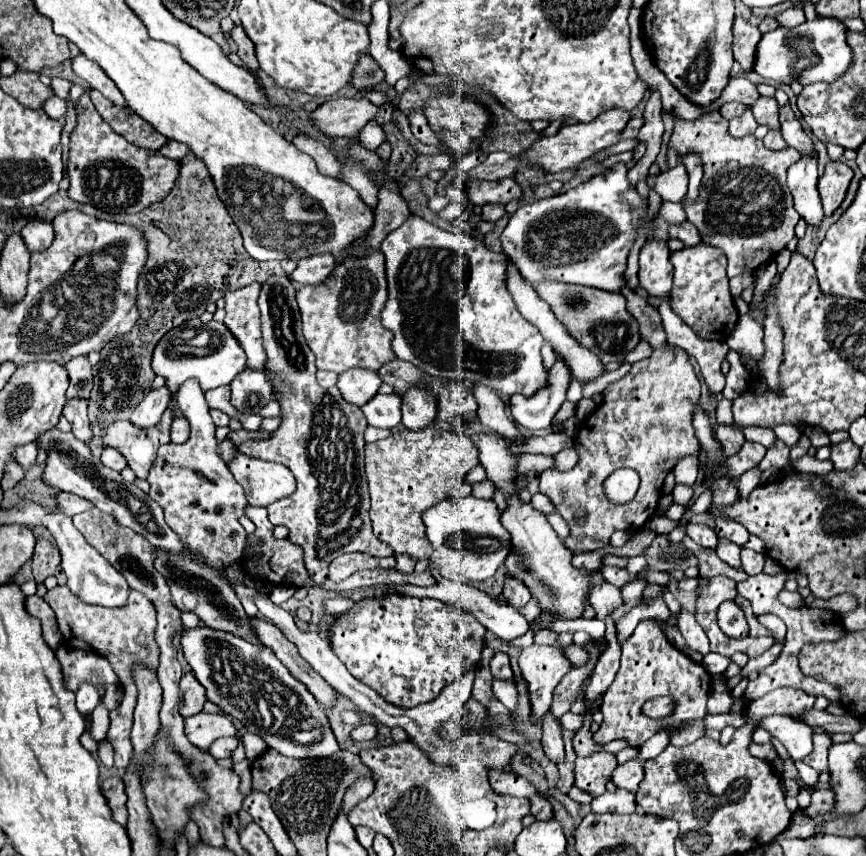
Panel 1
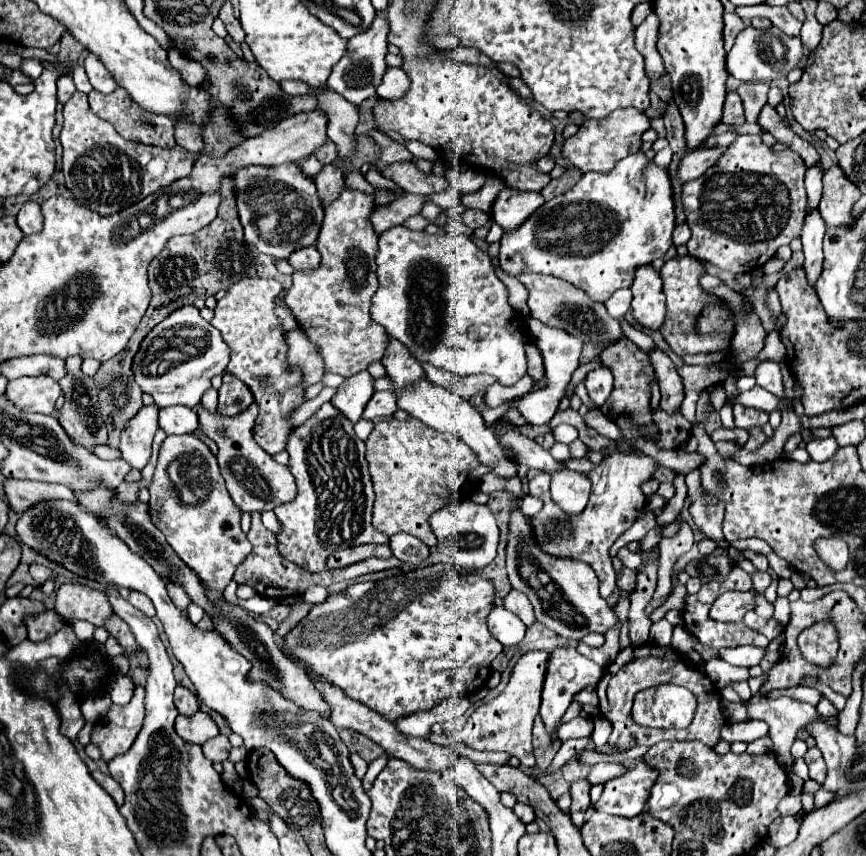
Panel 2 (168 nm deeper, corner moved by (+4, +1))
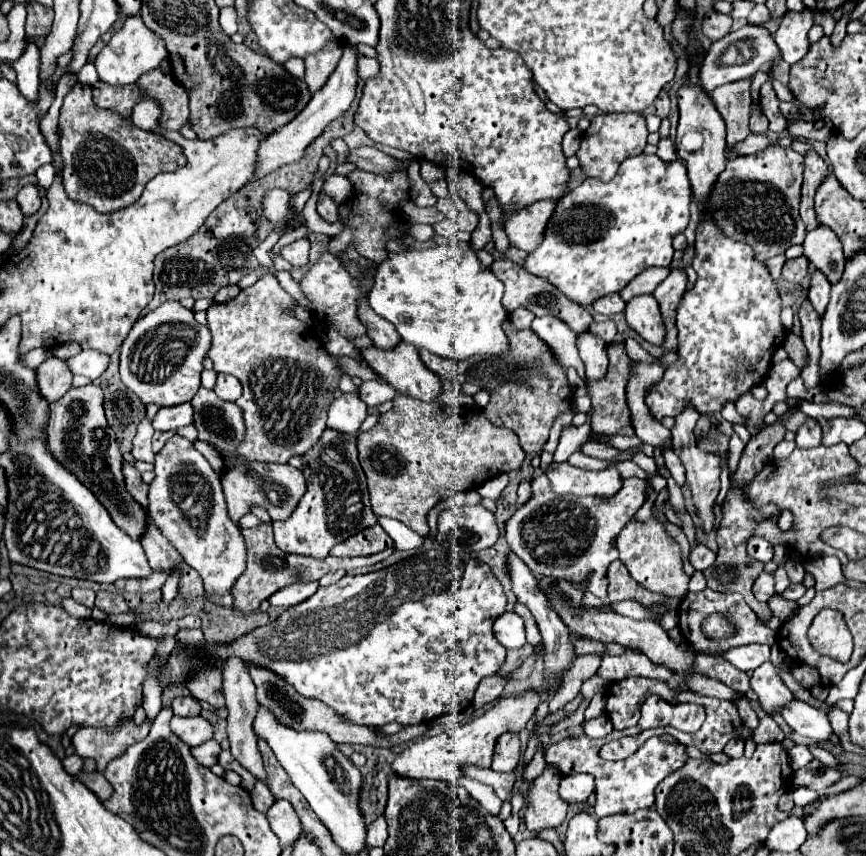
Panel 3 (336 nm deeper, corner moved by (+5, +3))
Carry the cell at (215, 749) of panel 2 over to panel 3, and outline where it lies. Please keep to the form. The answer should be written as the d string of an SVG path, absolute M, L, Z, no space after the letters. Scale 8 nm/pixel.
M214 739L198 745L192 749L194 753L194 759L200 763L200 765L206 765L206 767L212 767L214 763L218 763L218 755L220 755L220 743L216 743Z

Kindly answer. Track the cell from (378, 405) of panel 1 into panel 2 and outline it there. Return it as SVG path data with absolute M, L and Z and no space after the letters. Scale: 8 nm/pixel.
M377 391L373 393L373 397L369 399L363 419L375 419L375 417L391 417L397 411L397 403L395 403L395 395L391 395L389 391Z

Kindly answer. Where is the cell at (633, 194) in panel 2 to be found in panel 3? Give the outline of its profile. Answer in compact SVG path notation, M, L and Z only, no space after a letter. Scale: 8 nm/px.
M636 155L622 161L616 177L608 183L598 179L586 179L576 189L568 191L556 203L556 209L546 225L540 245L530 251L524 259L524 269L532 275L546 277L550 283L558 285L566 297L588 307L596 299L608 293L622 291L638 273L648 267L670 267L674 249L674 235L682 233L690 219L690 181L686 167L680 161L666 163L658 155Z

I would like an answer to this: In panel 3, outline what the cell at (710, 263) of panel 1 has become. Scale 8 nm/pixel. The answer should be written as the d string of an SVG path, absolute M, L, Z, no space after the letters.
M670 269L670 275L656 287L652 293L654 299L660 305L662 319L666 325L666 339L662 341L662 349L676 351L678 349L678 329L676 329L676 307L682 301L682 295L686 291L688 277L684 269Z

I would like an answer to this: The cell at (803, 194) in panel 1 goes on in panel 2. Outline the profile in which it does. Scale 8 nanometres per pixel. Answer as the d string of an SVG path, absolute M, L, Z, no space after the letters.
M807 211L803 223L803 253L805 253L805 275L807 283L815 287L815 279L819 279L819 271L823 271L823 235L825 235L825 221L821 219L819 211Z

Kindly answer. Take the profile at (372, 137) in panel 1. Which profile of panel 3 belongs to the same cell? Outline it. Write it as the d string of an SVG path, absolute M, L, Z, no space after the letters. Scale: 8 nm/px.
M332 173L326 181L324 181L324 187L322 187L324 193L328 193L330 197L334 197L336 203L346 203L350 201L350 197L354 195L354 185L350 179L346 177L340 177L336 179L336 173Z

